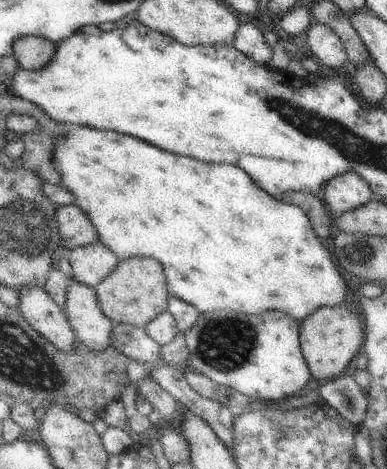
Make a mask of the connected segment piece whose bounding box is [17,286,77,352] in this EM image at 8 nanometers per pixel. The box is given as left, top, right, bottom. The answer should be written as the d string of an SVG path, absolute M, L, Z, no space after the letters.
M24 286L17 291L18 310L26 322L43 334L58 350L72 352L77 336L66 313L43 288Z

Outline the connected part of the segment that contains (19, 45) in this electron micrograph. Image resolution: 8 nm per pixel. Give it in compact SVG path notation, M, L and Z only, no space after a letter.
M30 35L15 40L12 52L21 69L42 70L54 58L56 45L51 40Z

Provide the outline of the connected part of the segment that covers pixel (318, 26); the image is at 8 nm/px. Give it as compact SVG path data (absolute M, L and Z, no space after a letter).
M313 22L307 30L306 38L306 53L317 56L322 64L330 68L338 68L348 61L344 43L338 34L326 24Z

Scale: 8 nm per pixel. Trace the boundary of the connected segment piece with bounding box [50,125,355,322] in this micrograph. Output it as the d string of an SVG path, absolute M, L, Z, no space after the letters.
M74 126L54 140L52 154L54 156L54 170L60 175L58 185L68 194L75 198L75 205L90 218L92 226L96 228L98 241L102 242L108 250L112 250L118 257L119 262L135 256L156 258L164 269L166 284L170 297L178 297L190 304L193 304L199 313L214 312L214 310L234 310L242 314L262 314L266 310L282 310L284 314L296 318L302 322L312 312L316 312L322 306L343 306L346 296L355 290L355 283L347 277L334 262L330 260L330 250L322 244L323 239L317 237L312 230L312 222L306 216L306 212L299 206L288 206L280 200L274 200L270 194L260 190L252 178L240 170L238 166L228 164L206 164L190 156L170 154L149 142L144 142L138 137L134 138L117 132L106 132L86 126Z

